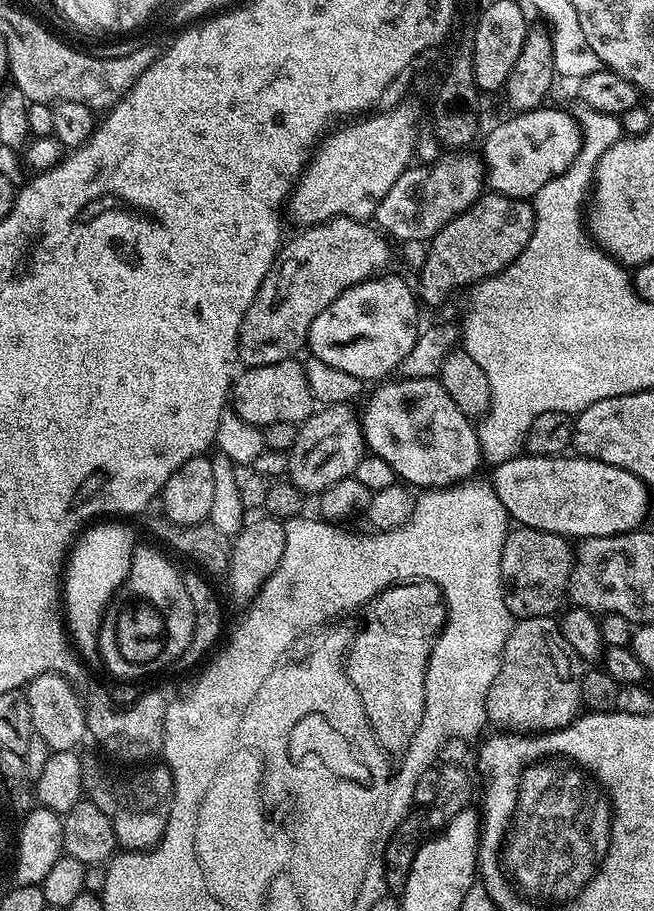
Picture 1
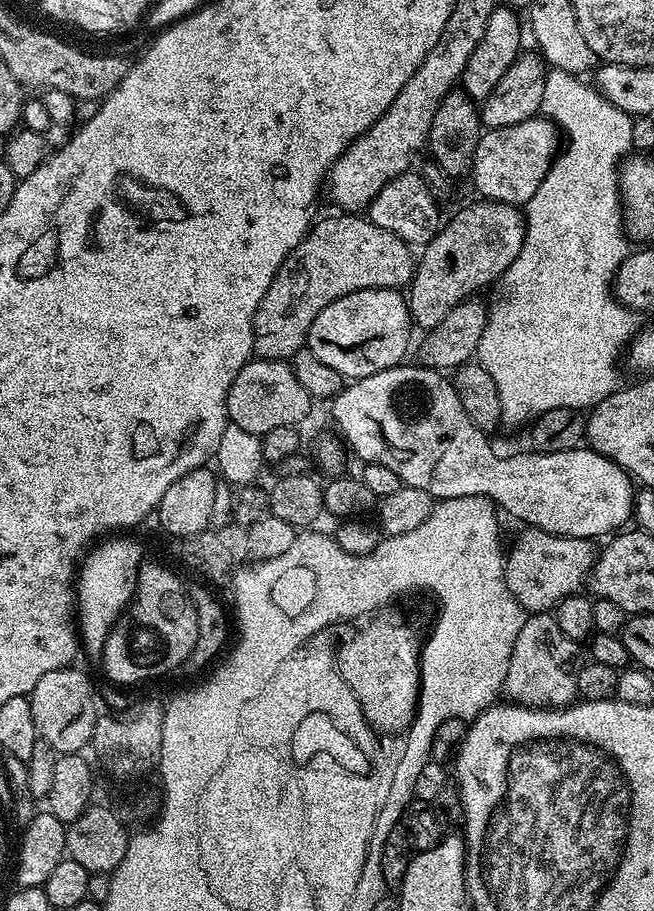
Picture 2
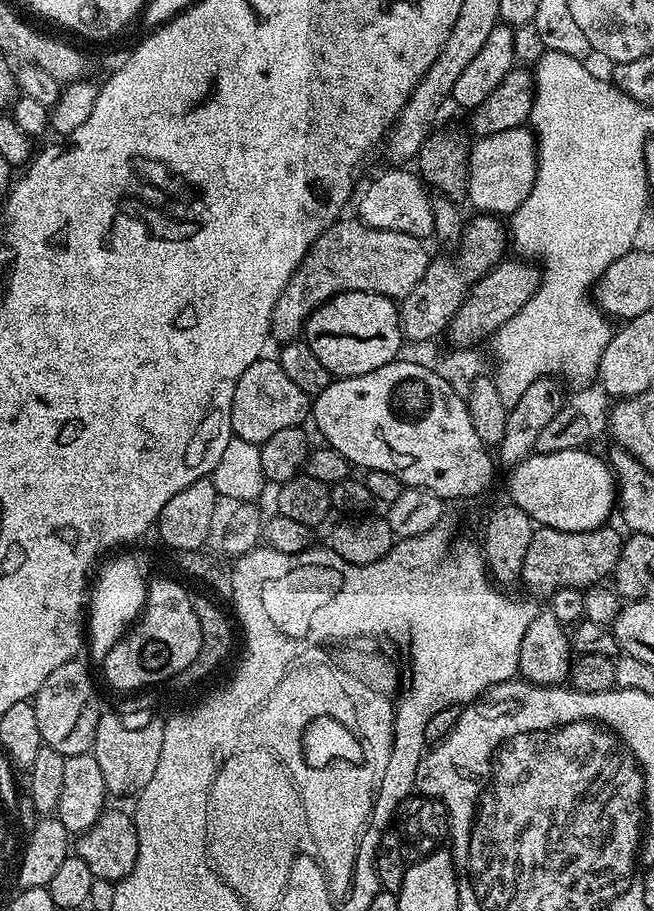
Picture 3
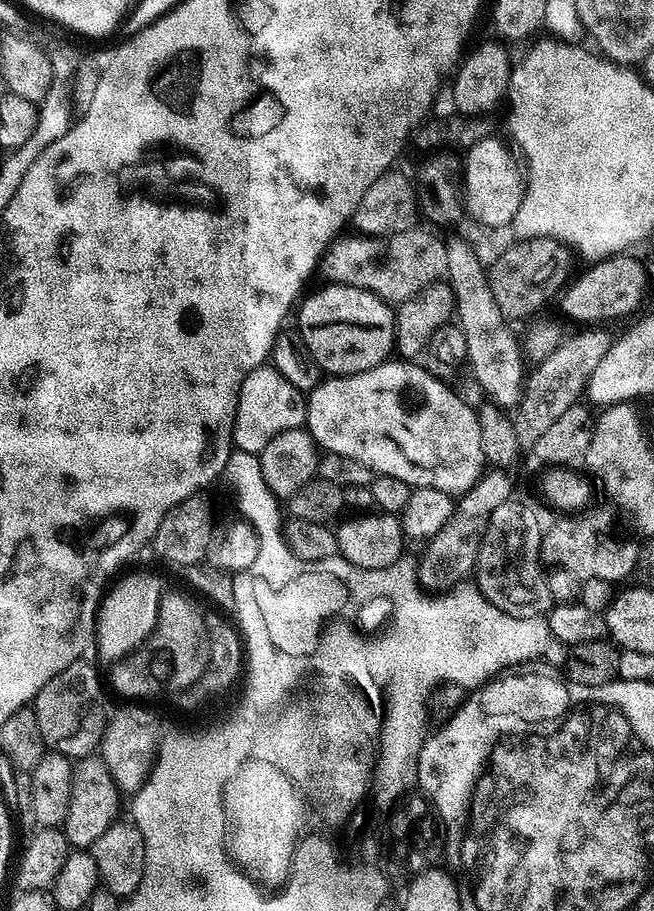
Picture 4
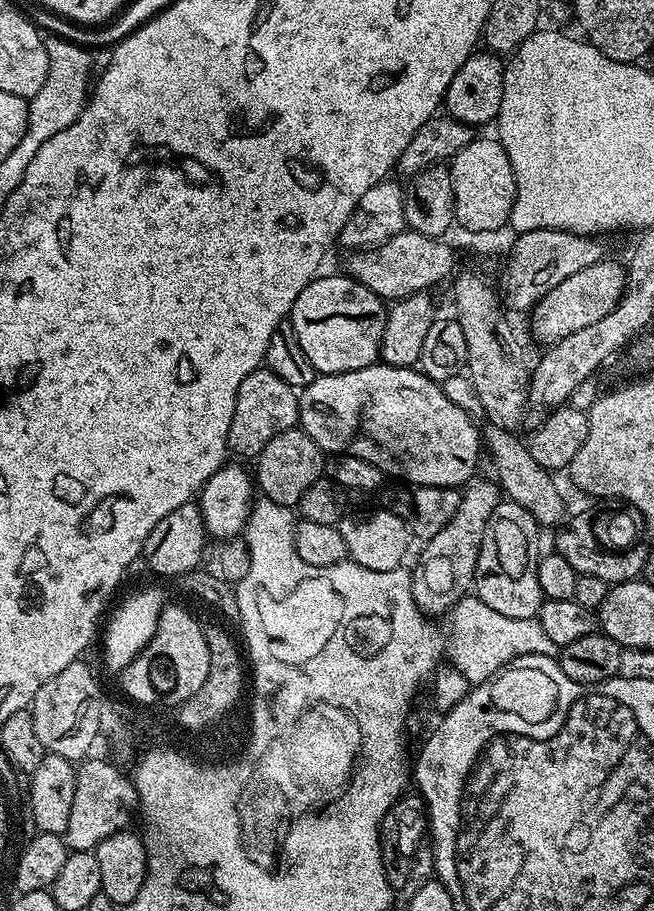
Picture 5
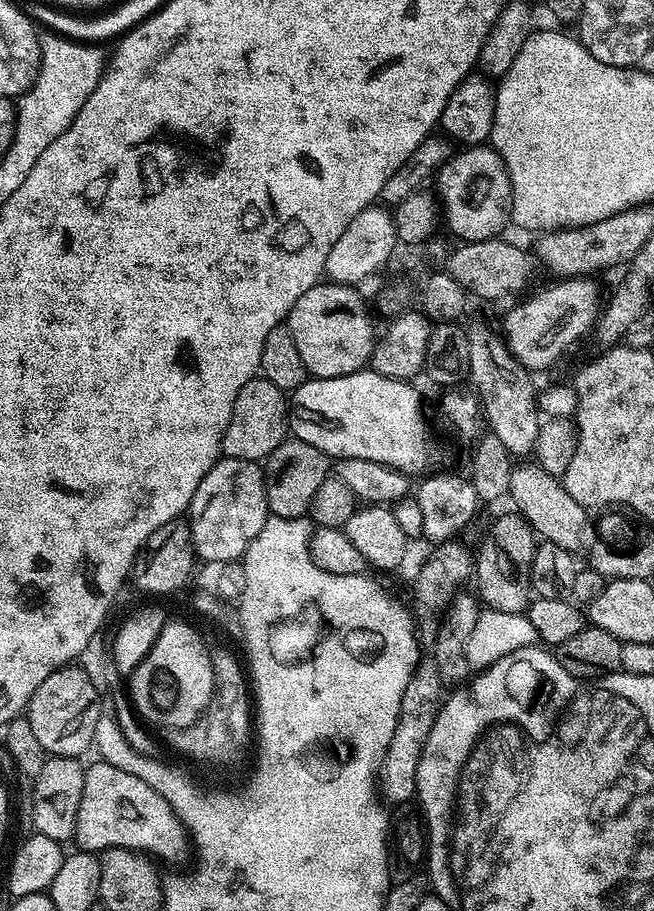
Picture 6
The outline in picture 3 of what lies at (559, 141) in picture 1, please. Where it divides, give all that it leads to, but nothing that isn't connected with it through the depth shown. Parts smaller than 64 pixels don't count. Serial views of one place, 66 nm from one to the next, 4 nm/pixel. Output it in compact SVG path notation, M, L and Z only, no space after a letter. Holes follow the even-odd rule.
M527 127L479 137L473 143L470 154L467 203L472 203L477 213L501 218L516 212L518 206L526 202L536 181L536 146L536 137Z

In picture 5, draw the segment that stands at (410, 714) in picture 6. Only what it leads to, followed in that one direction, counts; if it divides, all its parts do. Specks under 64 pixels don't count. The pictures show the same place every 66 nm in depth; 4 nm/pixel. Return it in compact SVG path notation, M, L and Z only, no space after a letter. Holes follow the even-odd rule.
M477 482L471 483L461 493L454 517L450 518L450 522L434 538L425 541L424 550L416 566L412 568L412 597L425 615L431 616L442 611L445 613L456 602L457 594L467 589L473 581L486 524L500 501L497 483Z

